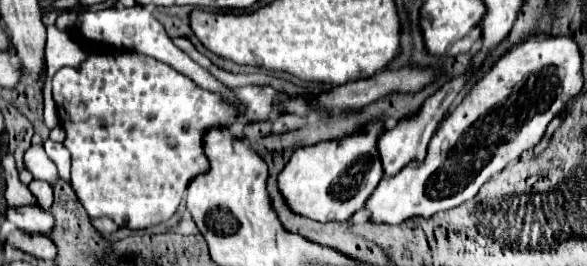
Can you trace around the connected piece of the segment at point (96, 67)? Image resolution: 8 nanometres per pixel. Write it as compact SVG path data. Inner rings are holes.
M72 28L70 34L86 50L90 50L90 56L78 68L60 68L58 74L54 74L52 78L52 92L58 108L60 126L66 132L64 146L72 154L72 188L86 208L88 216L92 218L108 216L118 226L126 226L132 230L170 220L180 202L186 198L188 180L208 172L208 158L204 156L202 138L210 126L218 124L222 128L232 128L234 124L246 126L282 116L280 110L272 106L272 100L276 96L276 90L272 86L240 88L238 98L242 100L244 108L242 112L232 112L232 108L224 100L220 100L220 94L204 92L190 78L176 72L168 64L162 64L138 52L102 52L110 48L80 38L76 28Z

